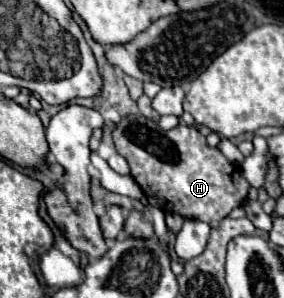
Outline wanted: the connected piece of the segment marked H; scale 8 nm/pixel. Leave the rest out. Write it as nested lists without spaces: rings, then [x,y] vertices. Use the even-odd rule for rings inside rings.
[[[126,115],[112,129],[116,151],[128,161],[130,175],[140,185],[146,197],[156,197],[162,209],[178,213],[184,219],[198,219],[210,227],[218,227],[232,209],[248,201],[250,183],[240,173],[240,167],[230,163],[220,149],[208,147],[206,137],[188,125],[178,125],[170,131],[158,127],[154,119],[144,115]]]

